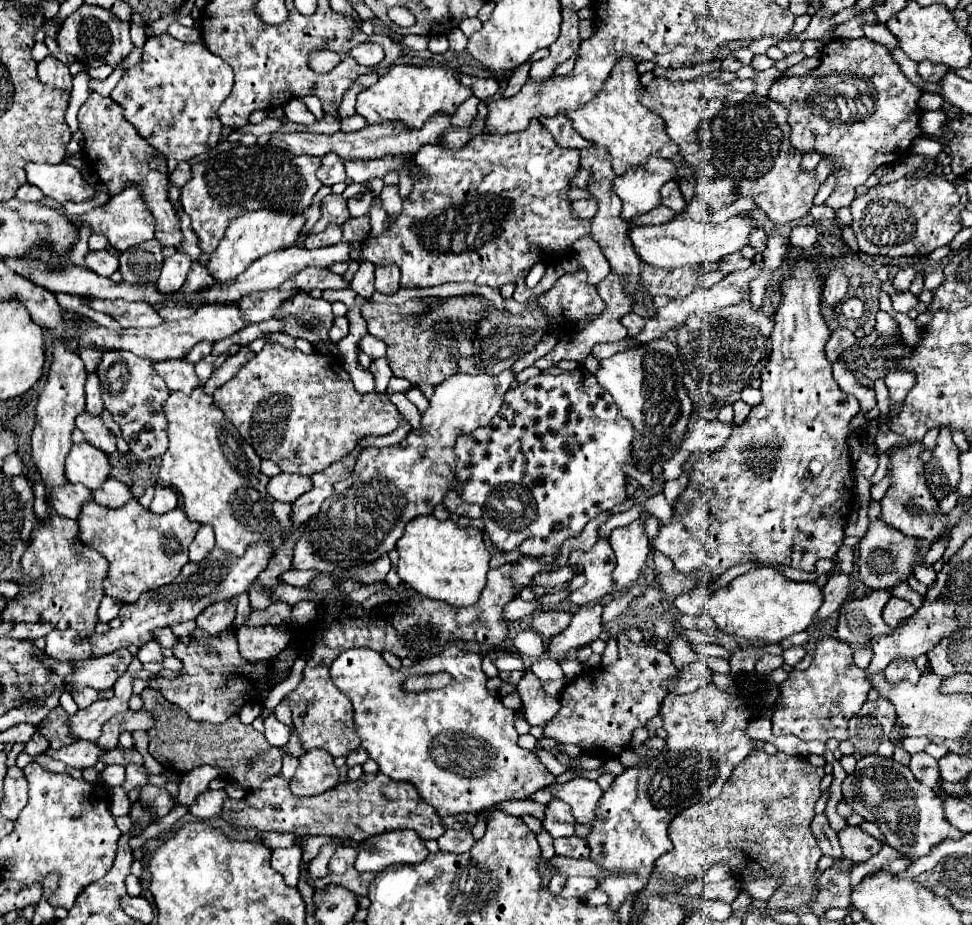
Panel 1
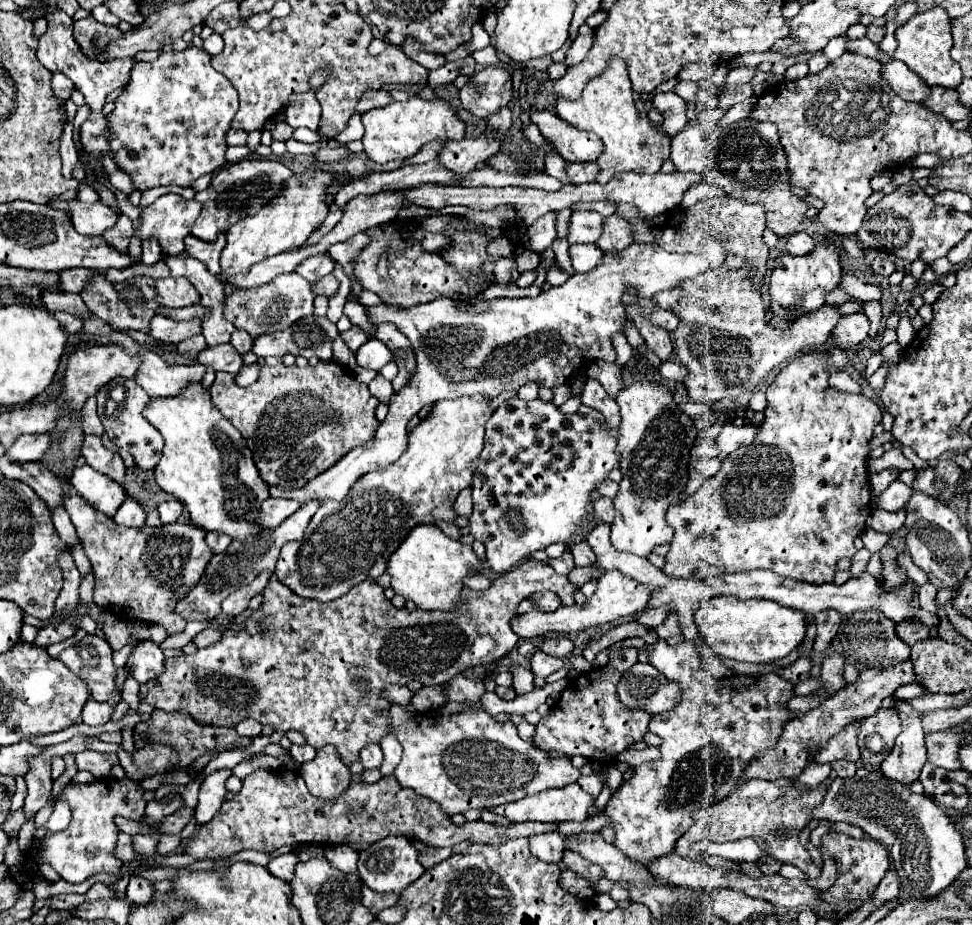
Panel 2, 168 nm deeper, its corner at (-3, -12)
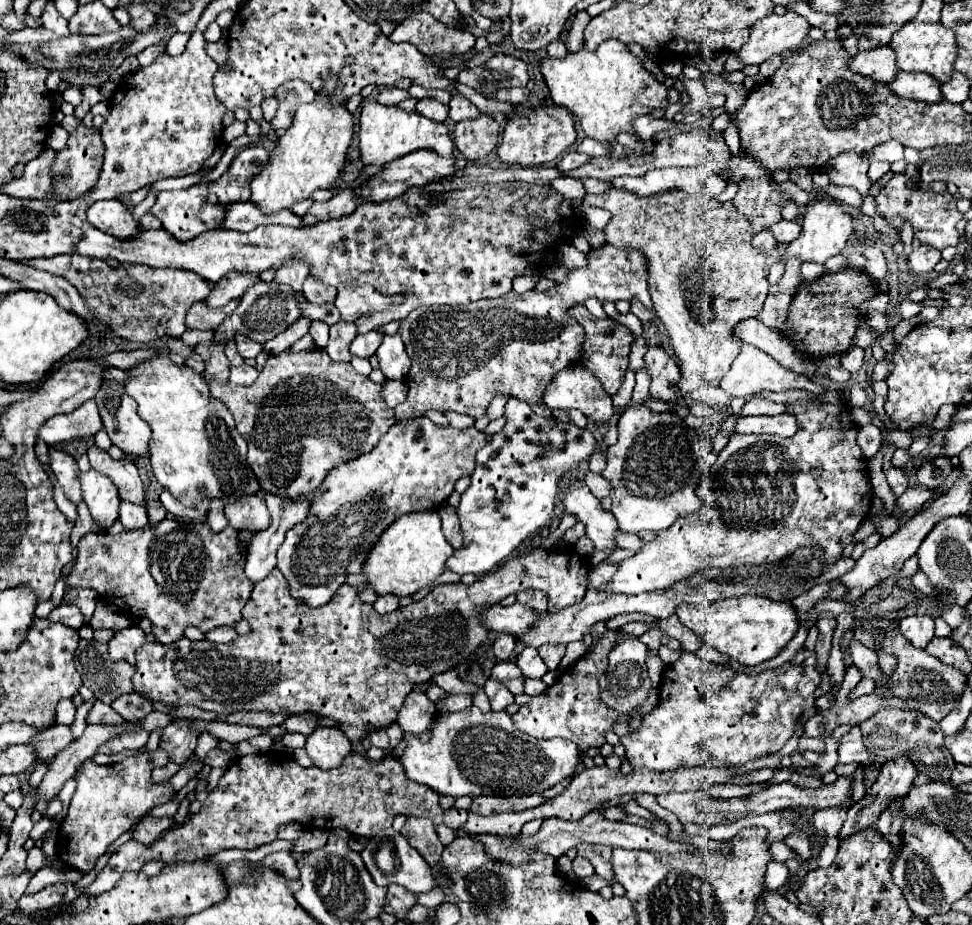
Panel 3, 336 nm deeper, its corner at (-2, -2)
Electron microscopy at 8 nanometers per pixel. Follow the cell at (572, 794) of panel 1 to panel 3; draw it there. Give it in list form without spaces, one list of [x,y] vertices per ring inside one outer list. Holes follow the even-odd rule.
[[[540,793],[524,795],[524,797],[474,797],[472,799],[472,813],[478,815],[490,815],[490,813],[502,813],[502,811],[526,811],[532,807],[538,807],[540,803],[548,803],[548,799]]]

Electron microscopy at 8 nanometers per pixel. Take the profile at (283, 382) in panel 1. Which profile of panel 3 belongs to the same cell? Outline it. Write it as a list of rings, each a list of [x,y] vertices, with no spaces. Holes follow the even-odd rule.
[[[324,349],[270,355],[256,383],[250,387],[234,385],[232,381],[220,383],[208,377],[212,397],[220,399],[236,419],[238,433],[248,443],[248,463],[264,491],[280,497],[296,499],[320,487],[328,471],[336,465],[368,453],[378,439],[394,425],[394,409],[380,397],[382,385],[358,375],[350,363],[336,363]]]

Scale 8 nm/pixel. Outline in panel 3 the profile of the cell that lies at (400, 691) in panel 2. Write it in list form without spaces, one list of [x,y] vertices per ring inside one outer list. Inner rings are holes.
[[[414,689],[408,693],[408,697],[406,697],[406,701],[398,713],[396,723],[402,727],[402,731],[422,733],[428,729],[434,715],[436,715],[434,703],[422,691]]]

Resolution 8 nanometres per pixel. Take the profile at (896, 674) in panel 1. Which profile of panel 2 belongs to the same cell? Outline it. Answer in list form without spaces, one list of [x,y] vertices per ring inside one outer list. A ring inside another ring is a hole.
[[[899,701],[895,711],[901,717],[903,731],[895,741],[893,753],[889,753],[889,757],[885,757],[885,761],[881,763],[881,771],[885,777],[909,787],[919,779],[921,767],[927,761],[921,713],[915,711],[907,701]]]

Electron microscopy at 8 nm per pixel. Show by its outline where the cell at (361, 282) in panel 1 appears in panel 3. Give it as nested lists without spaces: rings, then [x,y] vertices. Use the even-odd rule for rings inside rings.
[[[400,333],[384,335],[376,355],[378,355],[380,369],[386,375],[386,379],[400,379],[402,381],[408,375],[410,357],[404,349],[404,341],[402,341]]]

